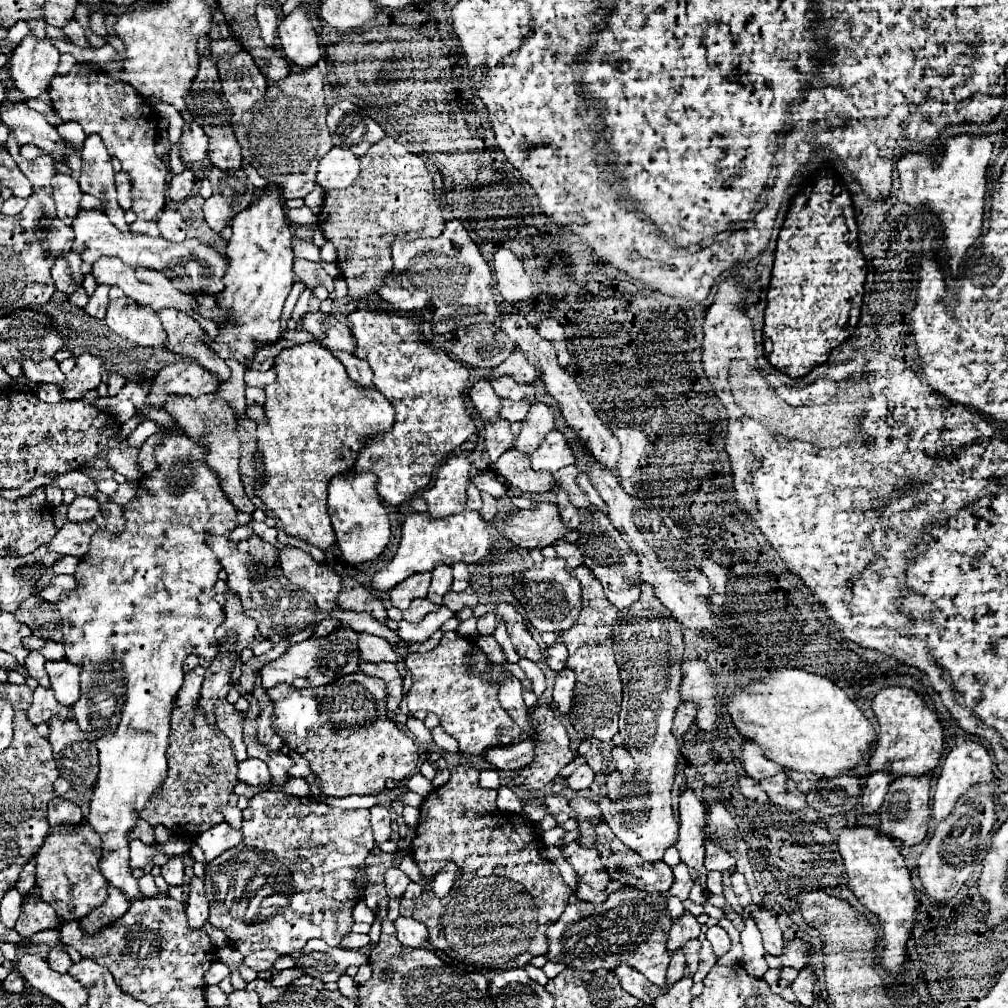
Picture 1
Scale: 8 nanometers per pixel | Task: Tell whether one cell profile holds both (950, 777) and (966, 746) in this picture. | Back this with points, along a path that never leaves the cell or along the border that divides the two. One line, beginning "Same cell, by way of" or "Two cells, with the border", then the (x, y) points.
Same cell, by way of (954, 776)

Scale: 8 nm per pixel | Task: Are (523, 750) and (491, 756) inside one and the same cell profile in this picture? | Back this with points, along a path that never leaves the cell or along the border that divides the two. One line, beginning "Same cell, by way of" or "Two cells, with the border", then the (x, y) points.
Same cell, by way of (507, 755)

